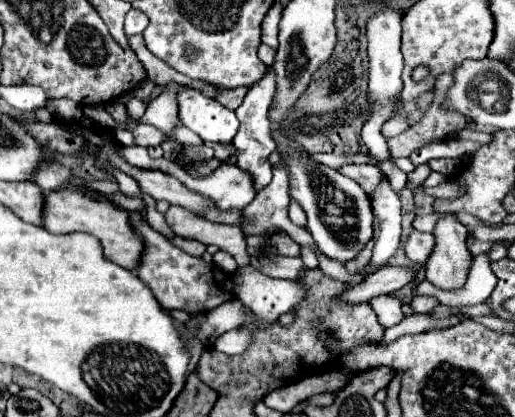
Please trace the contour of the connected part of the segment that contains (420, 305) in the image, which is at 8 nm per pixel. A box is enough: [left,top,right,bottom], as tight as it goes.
[408,297,438,315]

